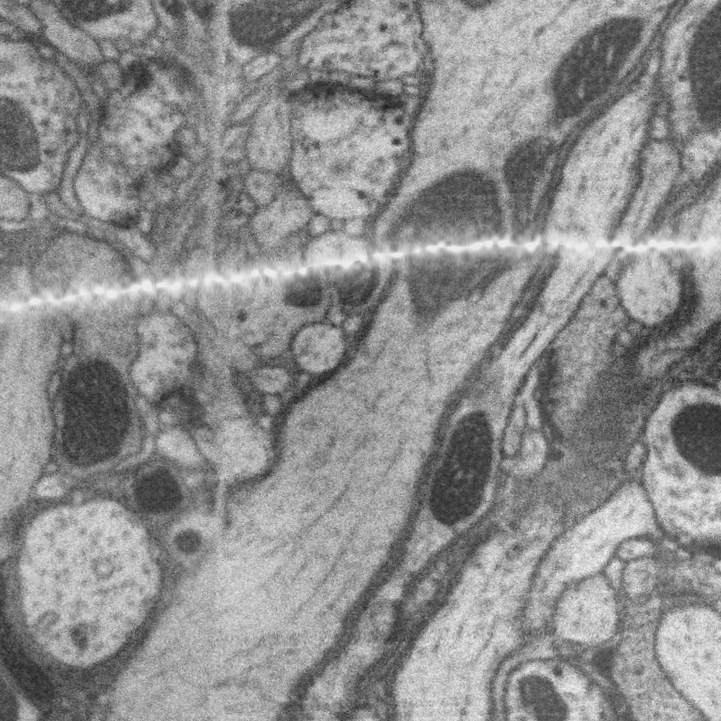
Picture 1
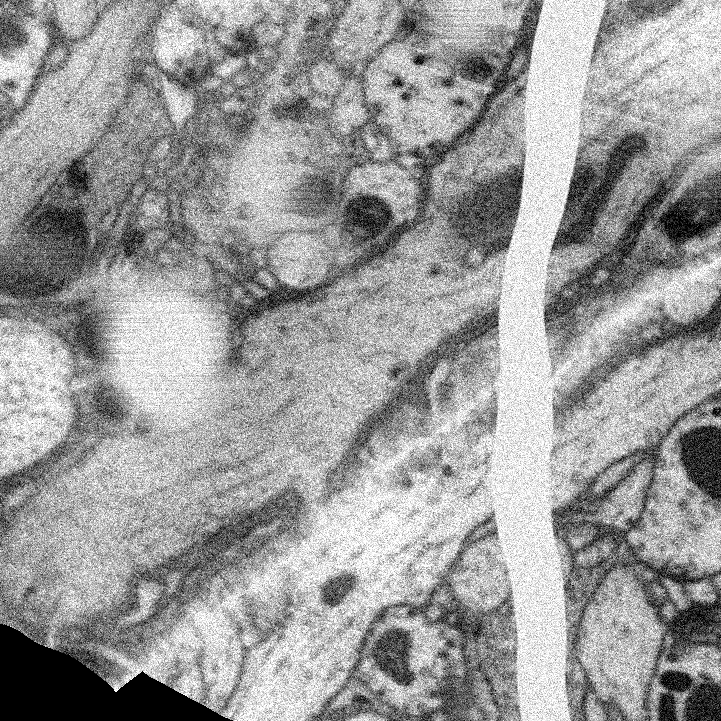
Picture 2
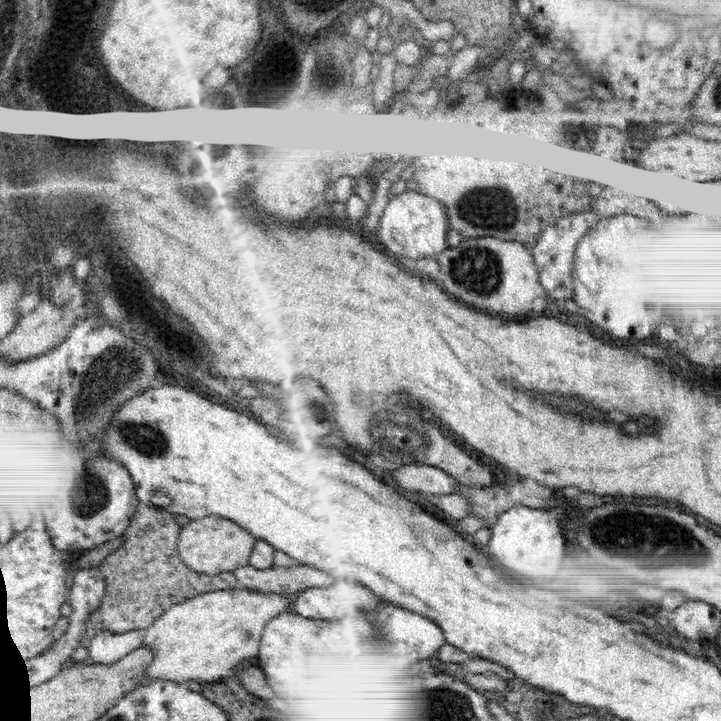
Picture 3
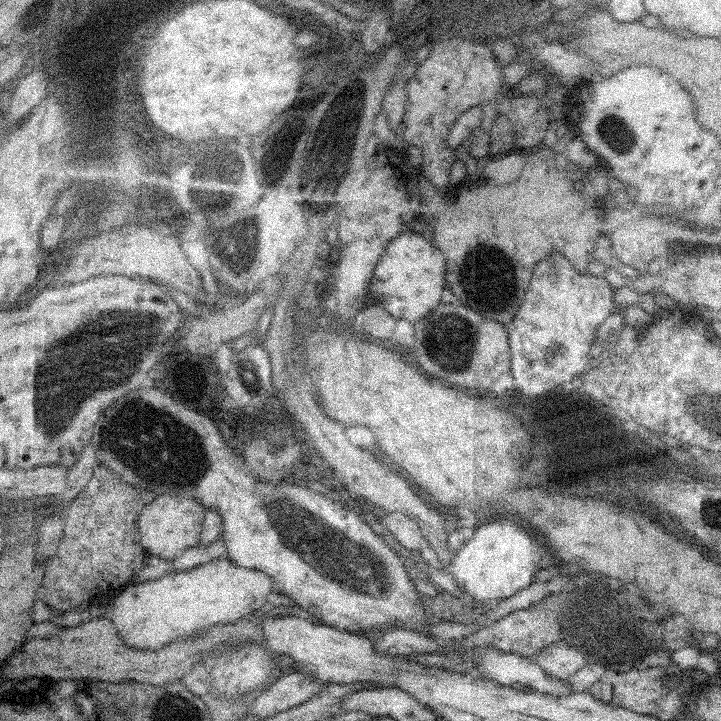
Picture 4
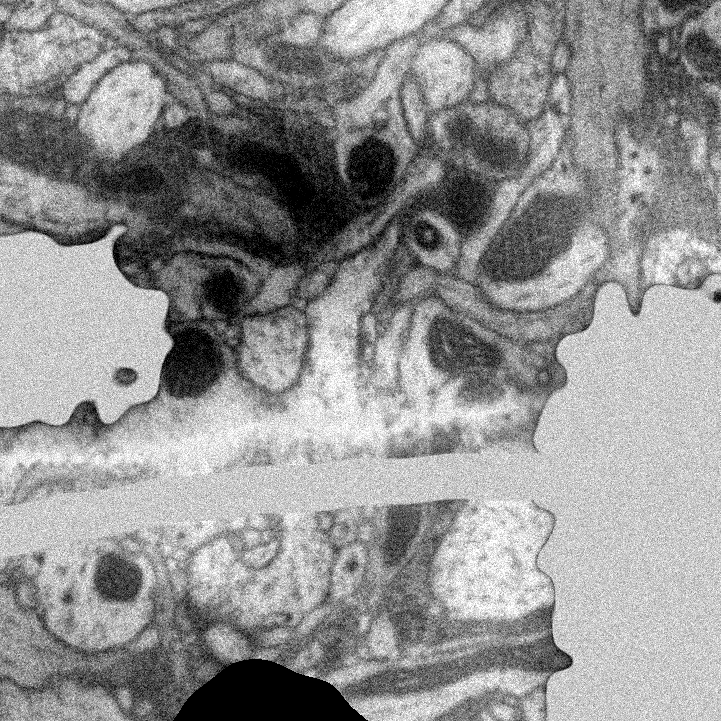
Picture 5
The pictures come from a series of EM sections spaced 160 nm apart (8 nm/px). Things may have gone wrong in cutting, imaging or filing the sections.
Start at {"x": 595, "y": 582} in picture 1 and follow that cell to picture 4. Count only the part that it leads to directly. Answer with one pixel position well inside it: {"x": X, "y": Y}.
{"x": 169, "y": 526}

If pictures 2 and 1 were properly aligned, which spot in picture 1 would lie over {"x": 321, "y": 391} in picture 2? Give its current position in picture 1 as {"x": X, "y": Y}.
{"x": 375, "y": 463}

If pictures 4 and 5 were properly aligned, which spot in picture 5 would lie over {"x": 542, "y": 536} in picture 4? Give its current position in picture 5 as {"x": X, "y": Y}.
{"x": 96, "y": 121}

